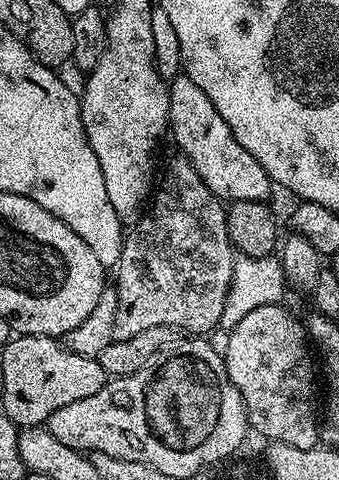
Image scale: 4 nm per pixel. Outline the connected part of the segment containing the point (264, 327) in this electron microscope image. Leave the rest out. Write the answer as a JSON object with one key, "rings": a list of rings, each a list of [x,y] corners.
{"rings":[[[284,303],[268,304],[267,306],[259,306],[259,310],[251,310],[251,314],[239,322],[239,326],[228,329],[225,340],[225,348],[223,347],[223,355],[225,358],[225,365],[227,366],[227,374],[231,378],[231,382],[235,382],[235,390],[239,390],[239,394],[245,403],[245,413],[249,415],[250,429],[255,433],[258,432],[261,436],[266,436],[266,441],[275,444],[286,444],[287,446],[295,446],[299,450],[311,450],[318,447],[319,444],[319,408],[317,412],[317,384],[313,381],[313,360],[311,355],[311,341],[306,325],[301,324],[292,316],[291,313],[285,309]]]}

